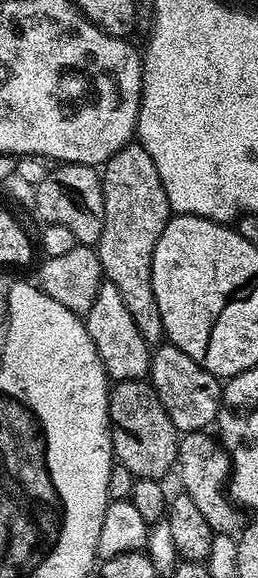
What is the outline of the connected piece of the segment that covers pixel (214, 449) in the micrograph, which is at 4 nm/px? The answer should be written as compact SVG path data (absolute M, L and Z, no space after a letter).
M195 431L180 437L177 463L179 473L181 472L180 487L200 509L201 516L209 522L211 530L215 533L234 533L240 527L242 520L240 509L234 506L227 493L230 458L222 443L214 435L212 437L209 435L210 433L206 431Z

